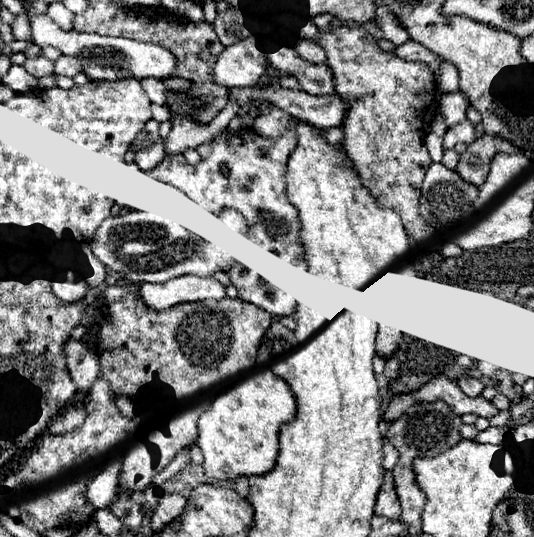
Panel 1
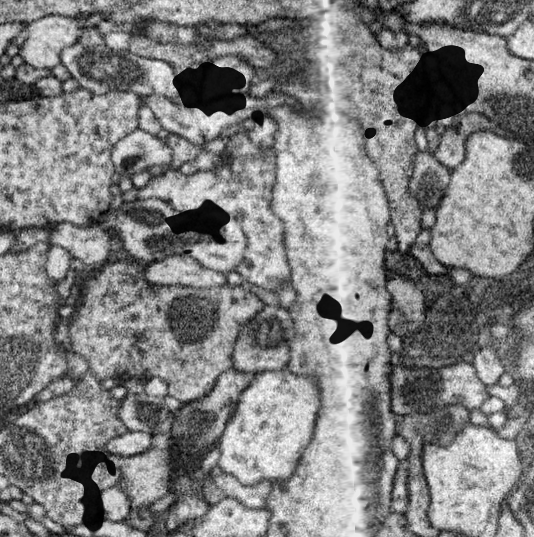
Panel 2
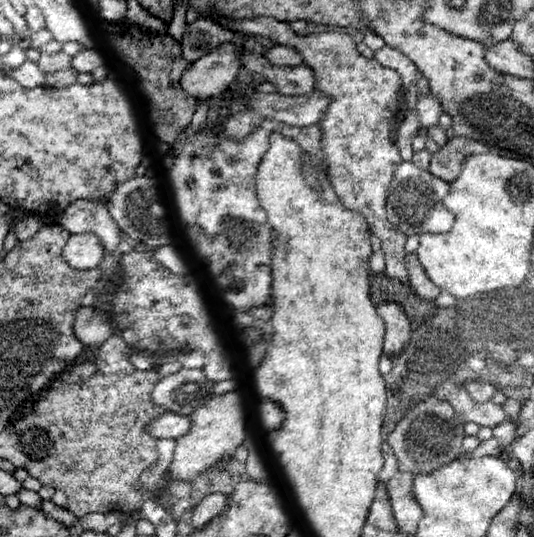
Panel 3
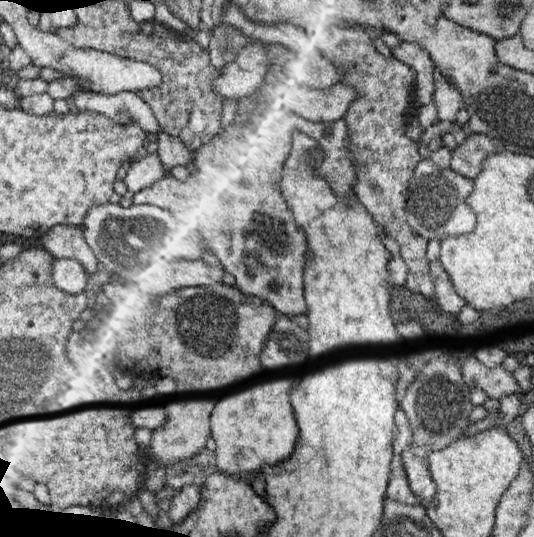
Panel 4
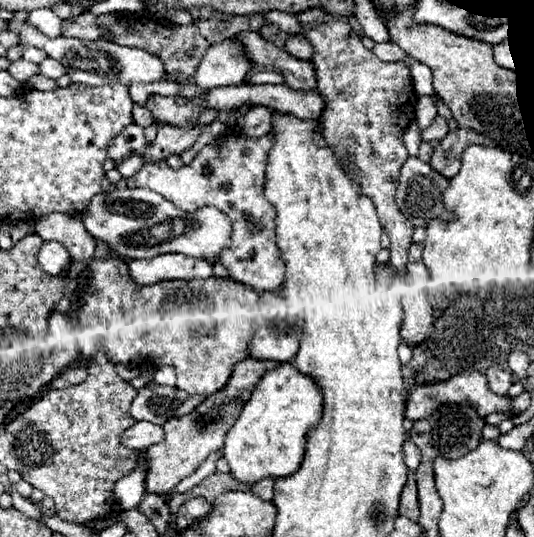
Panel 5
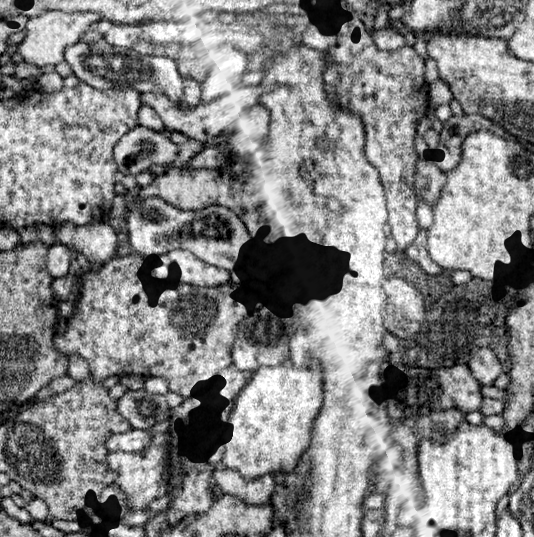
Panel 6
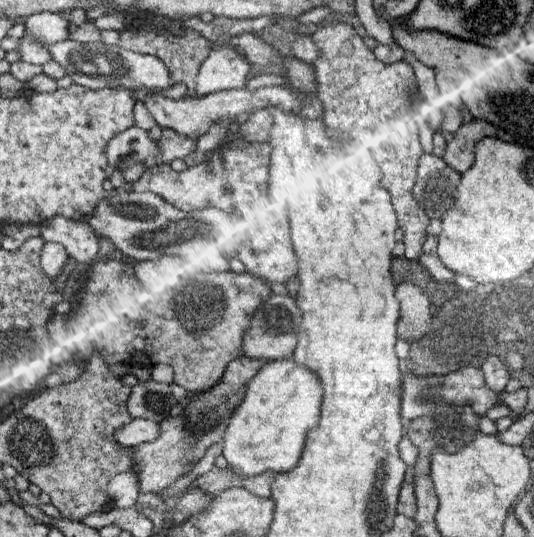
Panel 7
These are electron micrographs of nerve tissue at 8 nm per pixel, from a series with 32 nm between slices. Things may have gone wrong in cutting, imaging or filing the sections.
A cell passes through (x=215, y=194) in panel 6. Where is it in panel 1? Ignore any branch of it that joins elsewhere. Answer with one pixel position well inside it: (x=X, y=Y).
(x=247, y=174)

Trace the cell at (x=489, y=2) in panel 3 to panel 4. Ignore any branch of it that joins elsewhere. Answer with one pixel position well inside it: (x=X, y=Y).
(x=497, y=7)

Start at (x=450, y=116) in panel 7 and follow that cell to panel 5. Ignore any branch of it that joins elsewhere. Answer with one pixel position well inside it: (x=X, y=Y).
(x=437, y=130)

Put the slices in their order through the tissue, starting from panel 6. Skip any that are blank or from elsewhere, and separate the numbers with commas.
6, 2, 7, 5, 1, 3, 4

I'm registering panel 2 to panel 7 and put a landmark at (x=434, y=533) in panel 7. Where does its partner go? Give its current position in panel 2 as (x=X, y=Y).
(x=427, y=529)

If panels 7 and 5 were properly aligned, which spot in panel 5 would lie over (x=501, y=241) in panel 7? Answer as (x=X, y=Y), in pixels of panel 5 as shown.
(x=486, y=247)

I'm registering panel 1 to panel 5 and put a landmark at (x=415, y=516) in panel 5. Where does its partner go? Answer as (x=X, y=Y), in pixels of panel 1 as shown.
(x=394, y=514)

